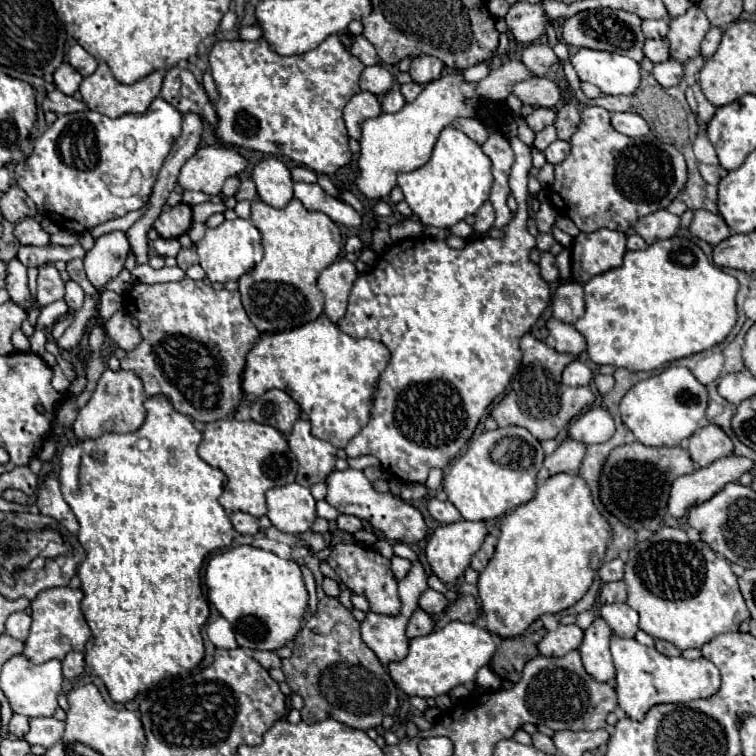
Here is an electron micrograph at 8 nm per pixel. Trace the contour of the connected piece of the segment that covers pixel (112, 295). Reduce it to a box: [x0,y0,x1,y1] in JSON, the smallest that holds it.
[99,290,124,321]

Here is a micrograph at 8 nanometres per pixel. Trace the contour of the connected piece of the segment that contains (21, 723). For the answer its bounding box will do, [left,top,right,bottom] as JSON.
[9,714,29,738]

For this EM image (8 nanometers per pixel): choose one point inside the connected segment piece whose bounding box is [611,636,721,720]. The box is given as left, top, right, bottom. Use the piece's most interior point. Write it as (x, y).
(644, 677)

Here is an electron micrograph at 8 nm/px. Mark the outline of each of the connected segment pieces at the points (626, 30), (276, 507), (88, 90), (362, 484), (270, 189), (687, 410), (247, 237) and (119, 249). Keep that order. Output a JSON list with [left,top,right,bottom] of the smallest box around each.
[[563,10,645,62],[267,482,315,534],[79,62,165,118],[327,470,427,544],[251,158,293,208],[621,366,707,446],[197,218,263,282],[83,232,129,290]]

